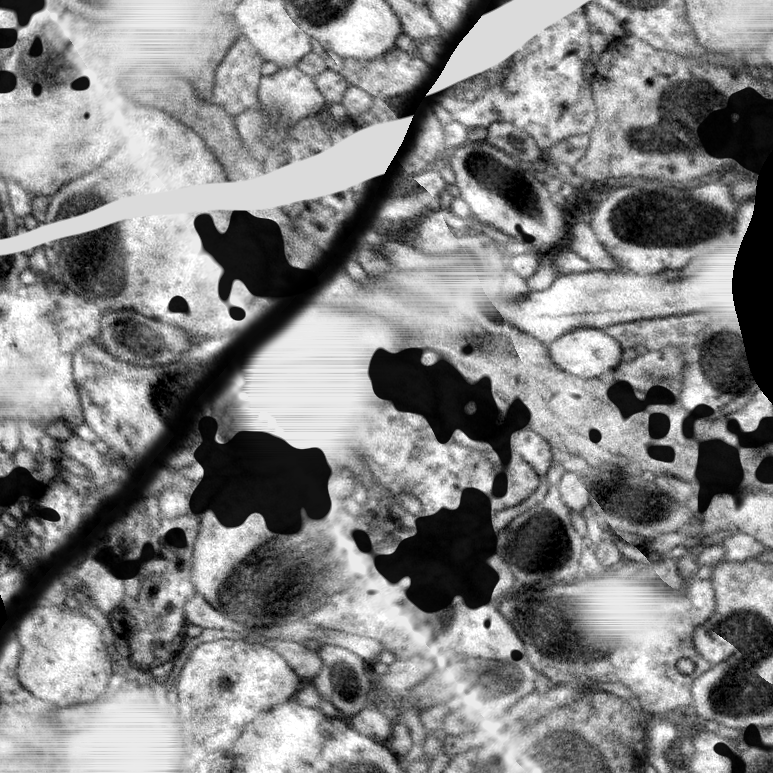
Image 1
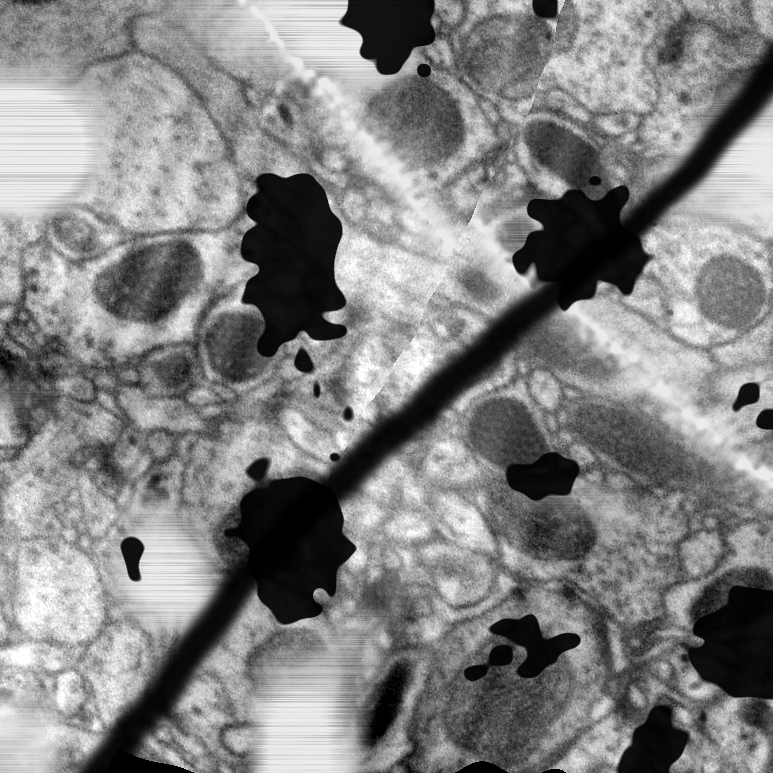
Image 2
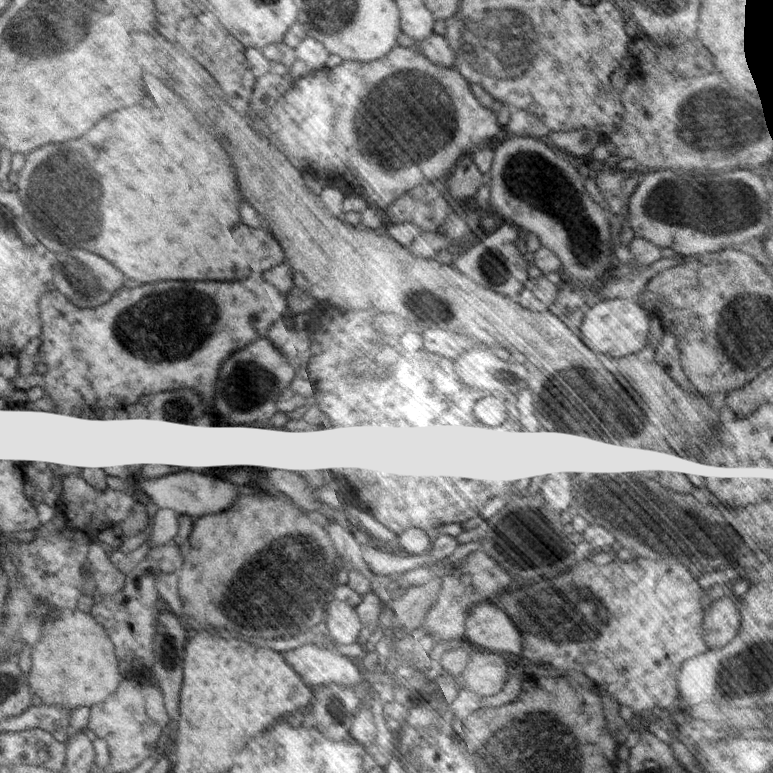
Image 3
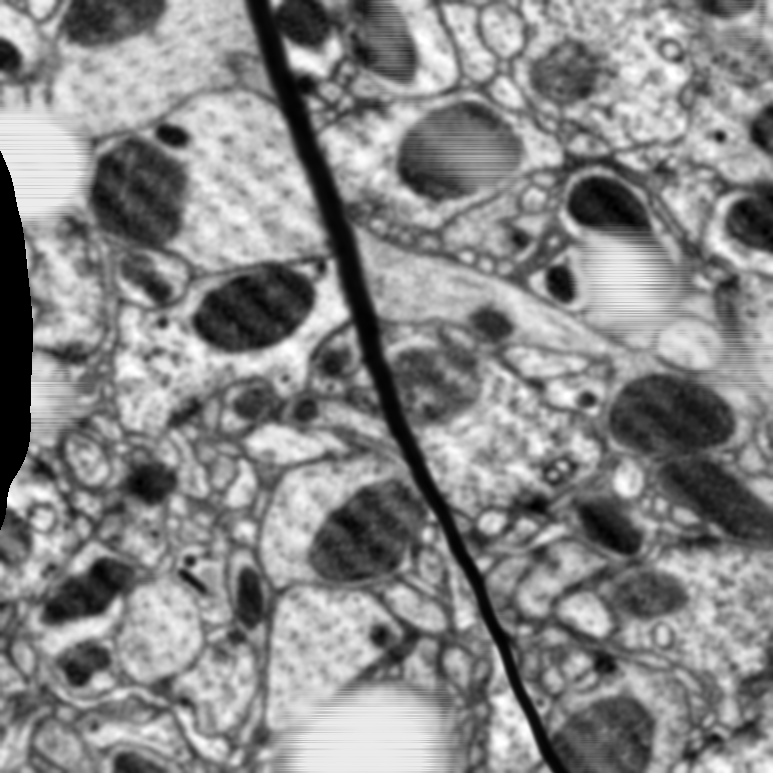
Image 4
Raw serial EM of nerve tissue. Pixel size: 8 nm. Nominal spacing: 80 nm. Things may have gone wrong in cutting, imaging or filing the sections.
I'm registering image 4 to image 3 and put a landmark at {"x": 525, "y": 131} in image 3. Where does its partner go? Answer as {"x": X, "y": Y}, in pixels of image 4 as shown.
{"x": 590, "y": 155}

